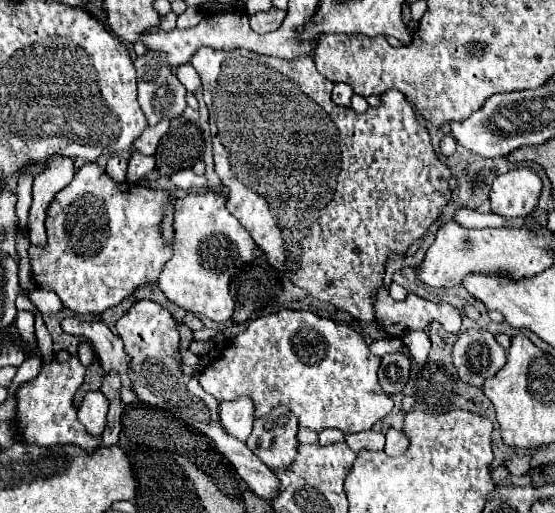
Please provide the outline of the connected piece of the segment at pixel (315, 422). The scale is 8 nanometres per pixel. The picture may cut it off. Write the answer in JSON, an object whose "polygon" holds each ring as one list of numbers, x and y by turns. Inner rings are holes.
{"polygon":[[281,309,281,313,251,321,249,327,239,333,209,367,205,367,199,383,217,401,233,401,243,395,251,397,255,403,255,417,263,417,275,405,283,403,297,415,299,423,309,429,321,431,335,427,343,433,357,433,371,429,393,409,393,399,385,395,377,381,379,363,381,359,371,353,365,337,349,325,339,325,329,317,319,317,311,311]]}

